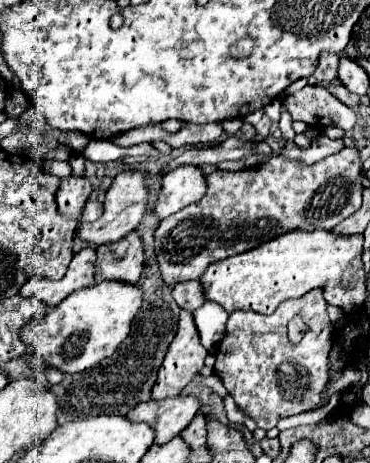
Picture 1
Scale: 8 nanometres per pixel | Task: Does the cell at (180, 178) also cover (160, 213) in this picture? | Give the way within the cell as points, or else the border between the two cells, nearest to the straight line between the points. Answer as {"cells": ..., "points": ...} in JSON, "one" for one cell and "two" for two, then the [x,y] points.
{"cells":"one","points":[[169,208]]}

